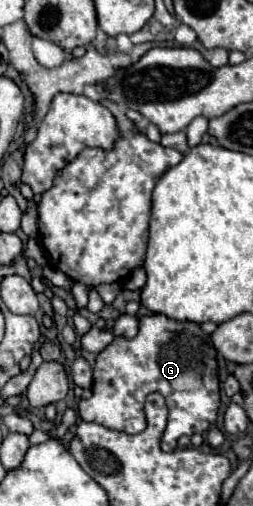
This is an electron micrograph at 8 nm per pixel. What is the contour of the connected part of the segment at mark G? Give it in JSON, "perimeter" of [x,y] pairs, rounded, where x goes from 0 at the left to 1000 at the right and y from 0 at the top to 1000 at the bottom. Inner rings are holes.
{"perimeter":[[[577,623],[553,626],[545,662],[530,670],[458,666],[395,702],[372,721],[372,765],[364,785],[316,792],[316,828],[340,836],[387,836],[451,852],[482,852],[506,860],[553,856],[577,848],[569,824],[569,789],[585,777],[632,777],[664,800],[664,840],[640,860],[640,887],[688,891],[704,864],[814,856],[830,840],[854,832],[870,804],[870,753],[862,753],[862,721],[854,721],[854,690],[830,682],[830,666],[798,662],[775,638],[711,638],[664,630],[656,623]]]}

